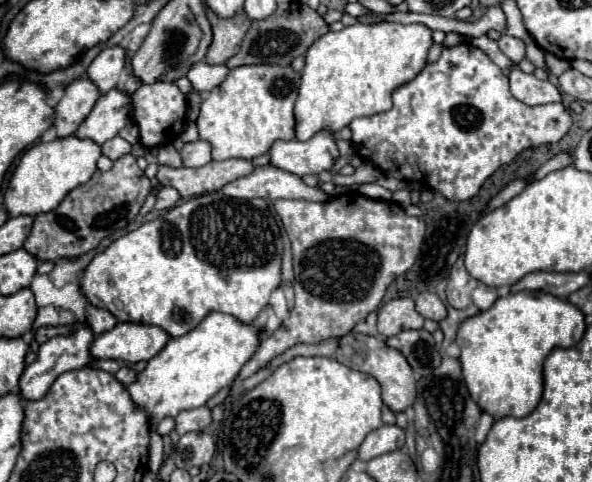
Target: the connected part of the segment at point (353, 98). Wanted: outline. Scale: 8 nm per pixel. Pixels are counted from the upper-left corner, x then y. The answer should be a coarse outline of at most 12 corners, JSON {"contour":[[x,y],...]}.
{"contour":[[355,22],[307,50],[297,140],[387,112],[425,24]]}

